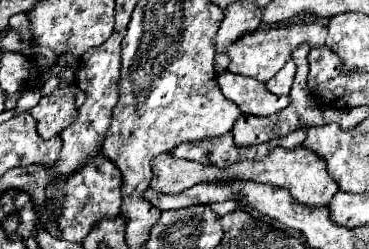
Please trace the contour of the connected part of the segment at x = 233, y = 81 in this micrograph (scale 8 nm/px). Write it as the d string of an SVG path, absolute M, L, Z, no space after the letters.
M223 72L217 76L221 92L233 100L243 114L271 116L289 106L289 96L271 94L263 82L241 74Z

